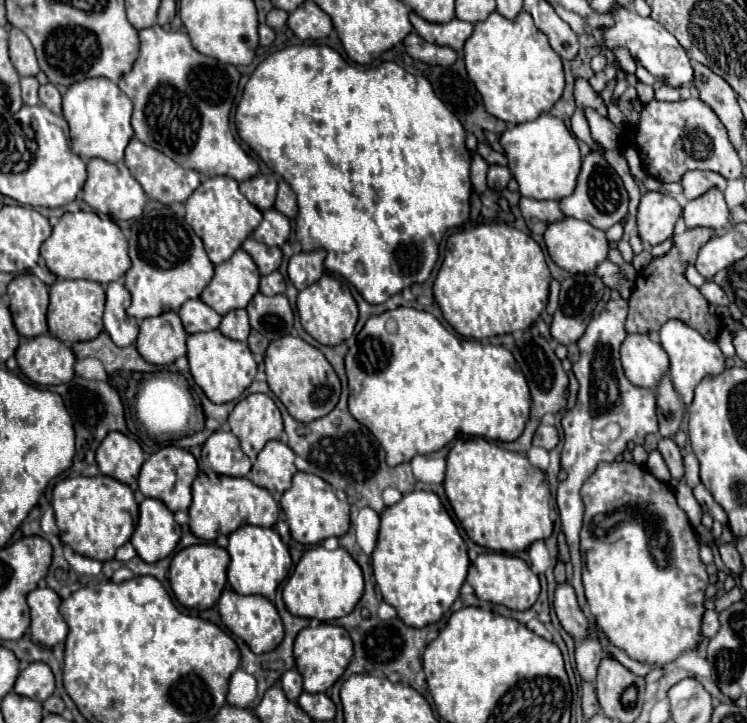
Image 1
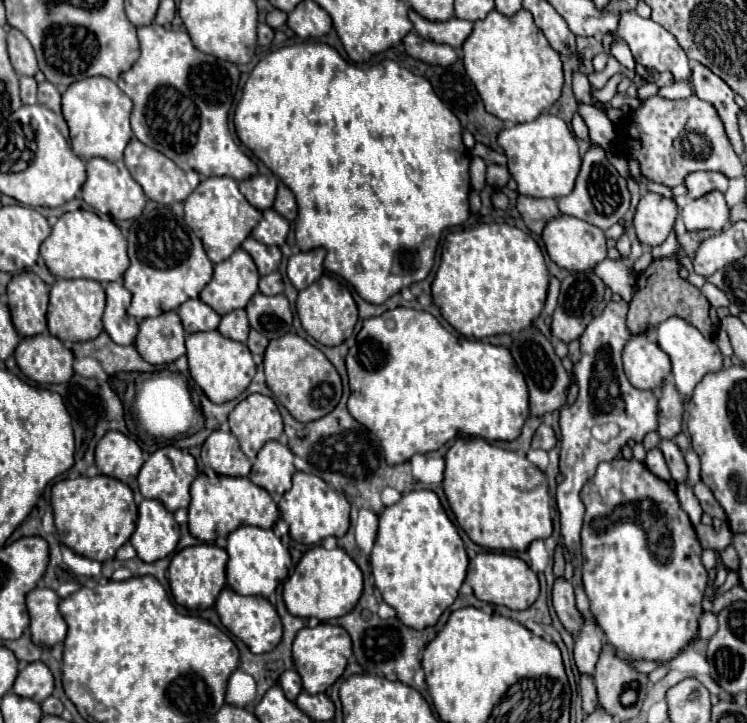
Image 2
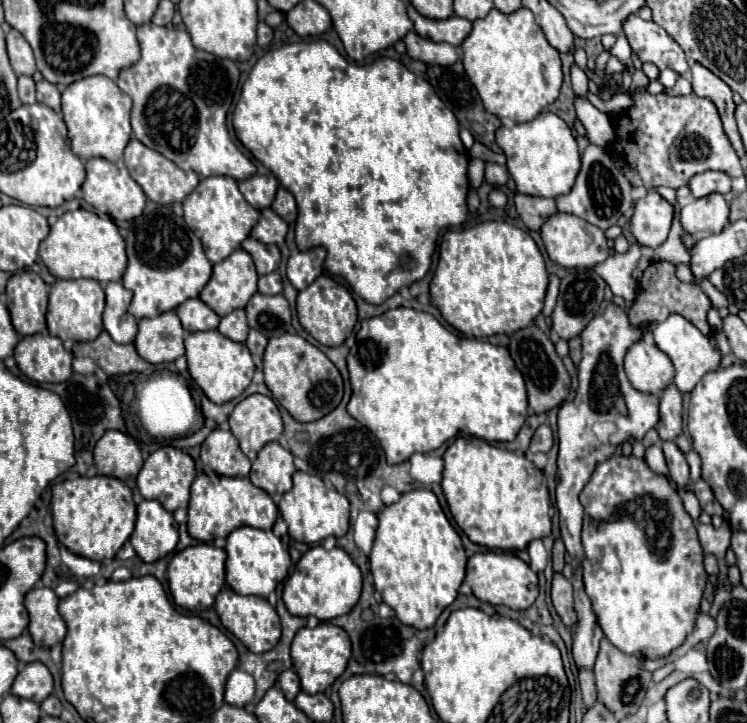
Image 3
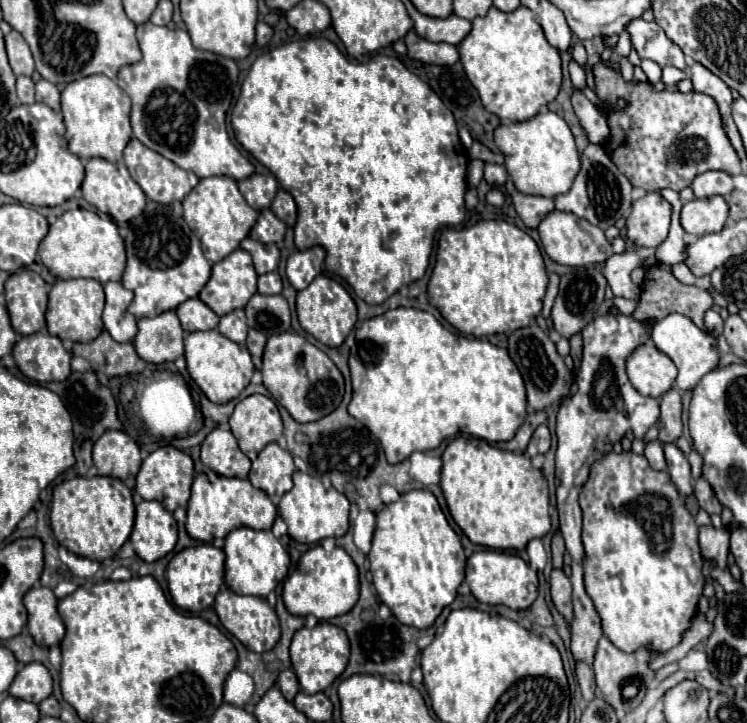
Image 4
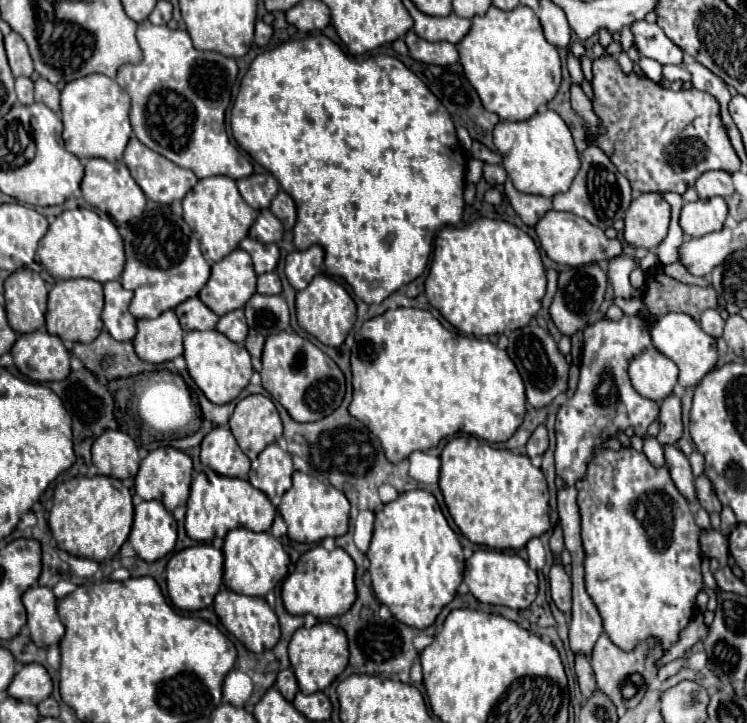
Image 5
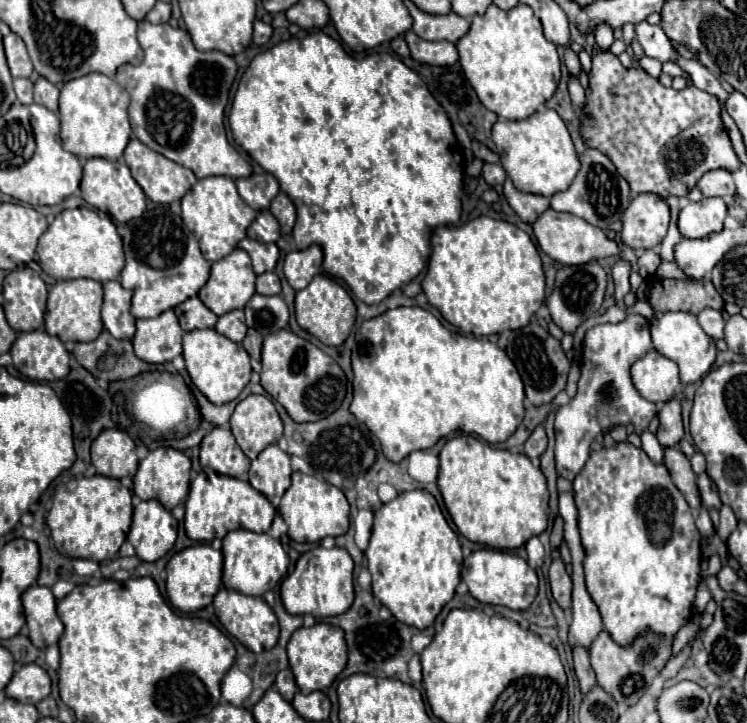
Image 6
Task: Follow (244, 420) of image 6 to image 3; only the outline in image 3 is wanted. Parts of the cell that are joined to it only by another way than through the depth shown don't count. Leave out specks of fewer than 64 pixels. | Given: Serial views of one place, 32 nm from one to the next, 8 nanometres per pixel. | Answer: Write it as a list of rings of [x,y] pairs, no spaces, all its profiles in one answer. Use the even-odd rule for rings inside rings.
[[[252,394],[236,404],[230,414],[230,432],[238,438],[242,452],[256,460],[258,450],[280,438],[282,416],[272,398]]]

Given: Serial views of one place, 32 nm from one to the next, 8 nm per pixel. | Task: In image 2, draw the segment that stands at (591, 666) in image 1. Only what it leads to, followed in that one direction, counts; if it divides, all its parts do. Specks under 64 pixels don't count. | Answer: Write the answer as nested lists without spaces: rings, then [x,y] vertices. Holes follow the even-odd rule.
[[[578,576],[574,578],[572,584],[574,584],[574,590],[576,590],[578,610],[586,618],[586,624],[584,624],[580,636],[576,636],[574,660],[576,660],[576,666],[578,666],[578,672],[580,674],[594,676],[594,672],[596,672],[596,660],[600,658],[600,648],[602,648],[604,632],[598,628],[598,624],[594,622],[594,618],[592,618],[592,614],[588,610],[588,598],[584,594],[582,582],[578,582]]]

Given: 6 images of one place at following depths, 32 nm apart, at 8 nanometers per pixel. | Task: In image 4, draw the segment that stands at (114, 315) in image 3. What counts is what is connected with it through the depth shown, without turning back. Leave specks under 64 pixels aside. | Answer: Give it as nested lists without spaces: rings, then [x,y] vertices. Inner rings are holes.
[[[106,282],[106,308],[104,308],[104,328],[116,342],[132,342],[138,328],[136,318],[128,312],[132,302],[132,292],[126,290],[120,282]]]

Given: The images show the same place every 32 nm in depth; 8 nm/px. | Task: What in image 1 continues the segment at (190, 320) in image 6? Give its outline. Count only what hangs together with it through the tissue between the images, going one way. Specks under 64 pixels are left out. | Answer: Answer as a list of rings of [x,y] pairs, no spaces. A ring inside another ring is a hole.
[[[200,298],[196,300],[188,300],[180,310],[178,310],[184,330],[188,334],[196,334],[196,332],[208,332],[218,328],[222,316],[218,312],[214,312],[210,306],[206,306]]]

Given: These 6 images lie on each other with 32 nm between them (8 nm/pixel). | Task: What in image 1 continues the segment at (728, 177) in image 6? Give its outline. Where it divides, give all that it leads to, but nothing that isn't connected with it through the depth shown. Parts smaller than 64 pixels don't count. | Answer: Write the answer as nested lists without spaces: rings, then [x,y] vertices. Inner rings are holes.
[[[696,170],[696,172],[686,172],[680,180],[680,186],[682,186],[682,194],[684,198],[692,200],[692,198],[698,198],[702,196],[706,190],[710,188],[720,188],[724,190],[726,188],[726,180],[716,174],[716,172],[702,172],[702,170]]]

